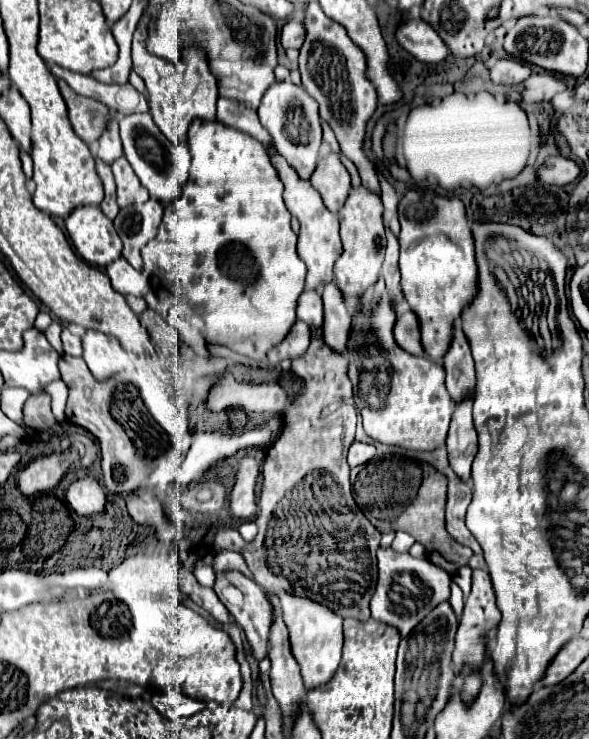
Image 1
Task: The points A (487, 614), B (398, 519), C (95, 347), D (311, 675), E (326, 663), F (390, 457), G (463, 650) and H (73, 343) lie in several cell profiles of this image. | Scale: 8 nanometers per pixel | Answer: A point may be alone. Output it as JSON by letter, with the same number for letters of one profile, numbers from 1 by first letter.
{"A":1,"B":2,"C":3,"D":4,"E":4,"F":2,"G":1,"H":5}

